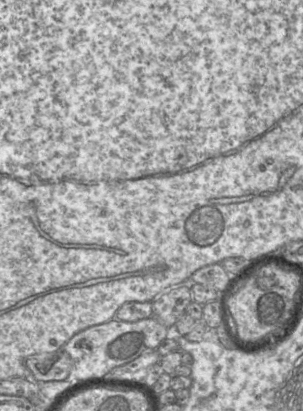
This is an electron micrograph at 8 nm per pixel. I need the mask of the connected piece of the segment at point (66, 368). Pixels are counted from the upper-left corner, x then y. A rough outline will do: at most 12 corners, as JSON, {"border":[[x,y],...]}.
{"border":[[59,349],[31,355],[36,382],[67,380],[72,359]]}

